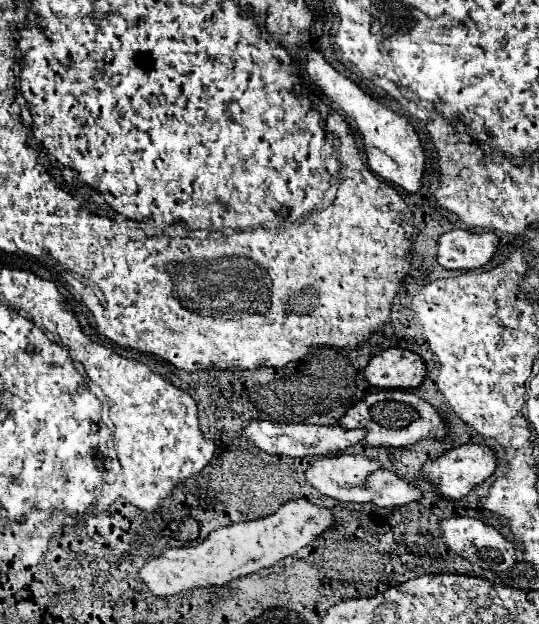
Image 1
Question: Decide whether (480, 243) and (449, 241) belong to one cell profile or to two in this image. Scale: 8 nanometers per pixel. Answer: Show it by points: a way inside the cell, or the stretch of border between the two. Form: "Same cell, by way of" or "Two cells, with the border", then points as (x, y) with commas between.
Same cell, by way of (449, 237)

